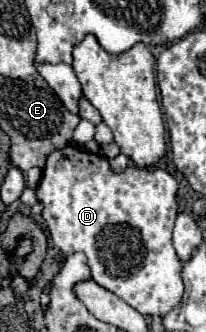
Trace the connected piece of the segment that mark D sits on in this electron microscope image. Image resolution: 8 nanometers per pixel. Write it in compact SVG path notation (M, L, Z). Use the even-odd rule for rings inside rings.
M67 144L63 150L49 154L43 178L37 186L37 198L45 206L41 218L51 232L55 246L67 256L73 252L87 254L91 276L99 286L117 294L143 316L165 316L181 302L183 264L179 262L171 242L173 220L177 216L177 182L171 174L155 166L127 166L123 174L115 174L105 156Z

